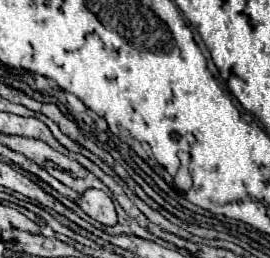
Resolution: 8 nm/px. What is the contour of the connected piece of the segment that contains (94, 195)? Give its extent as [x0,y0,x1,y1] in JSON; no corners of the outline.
[79,188,117,226]

